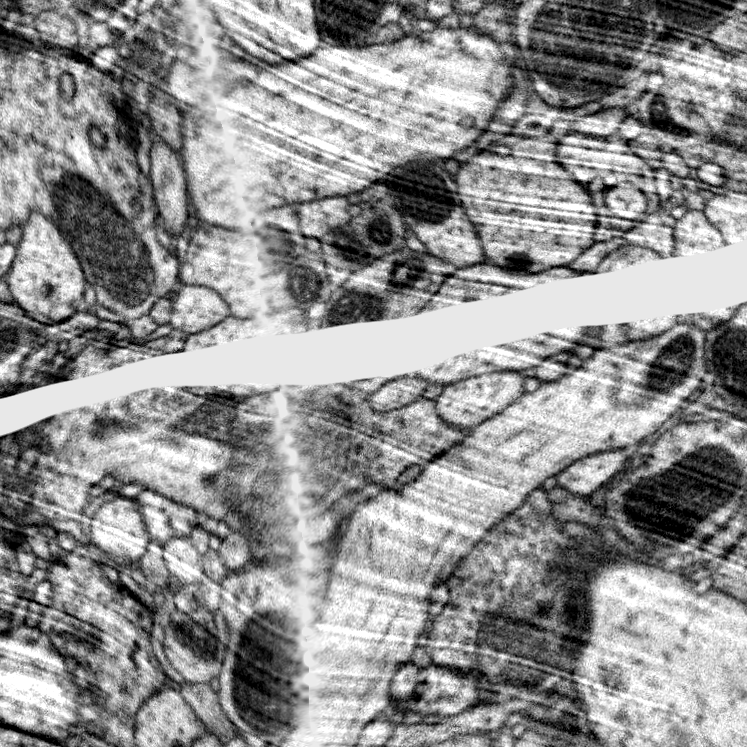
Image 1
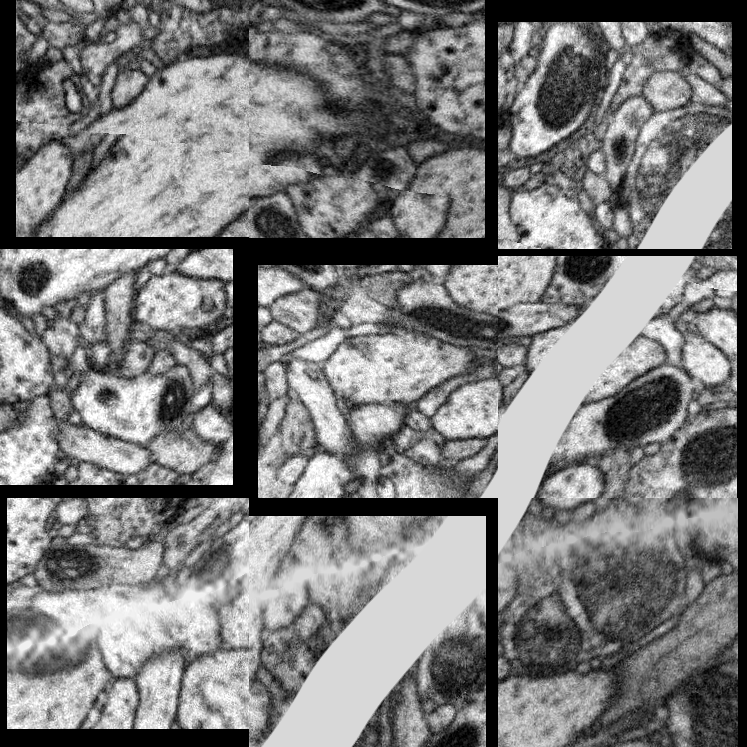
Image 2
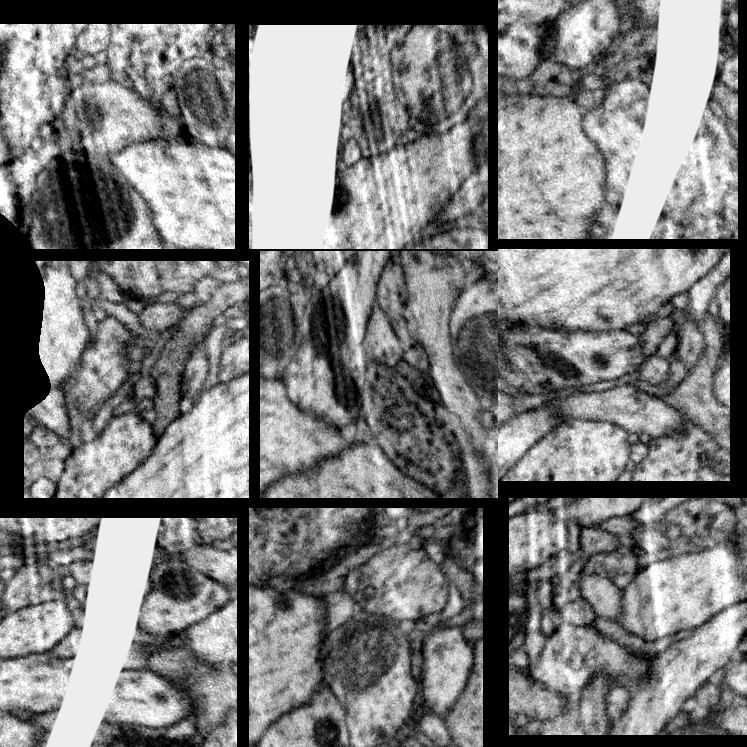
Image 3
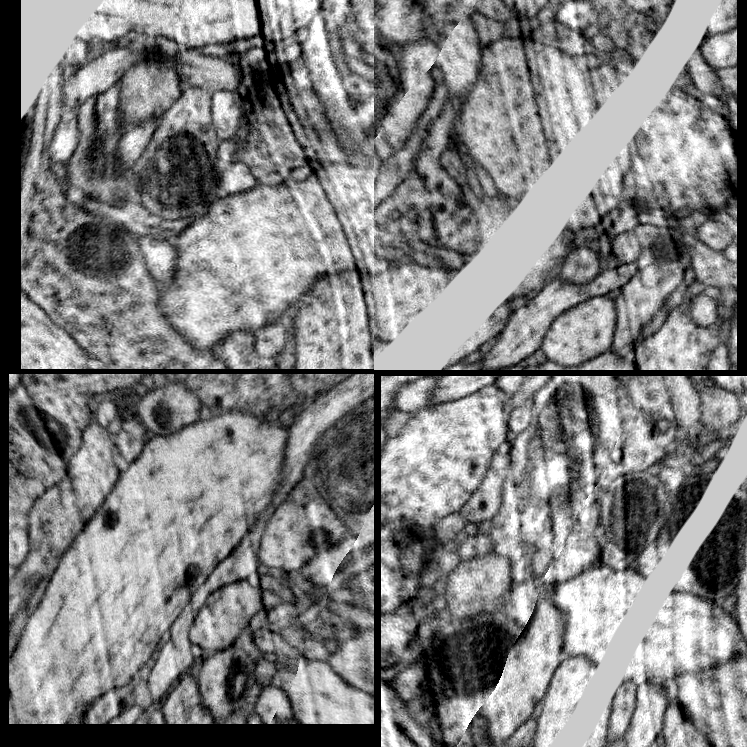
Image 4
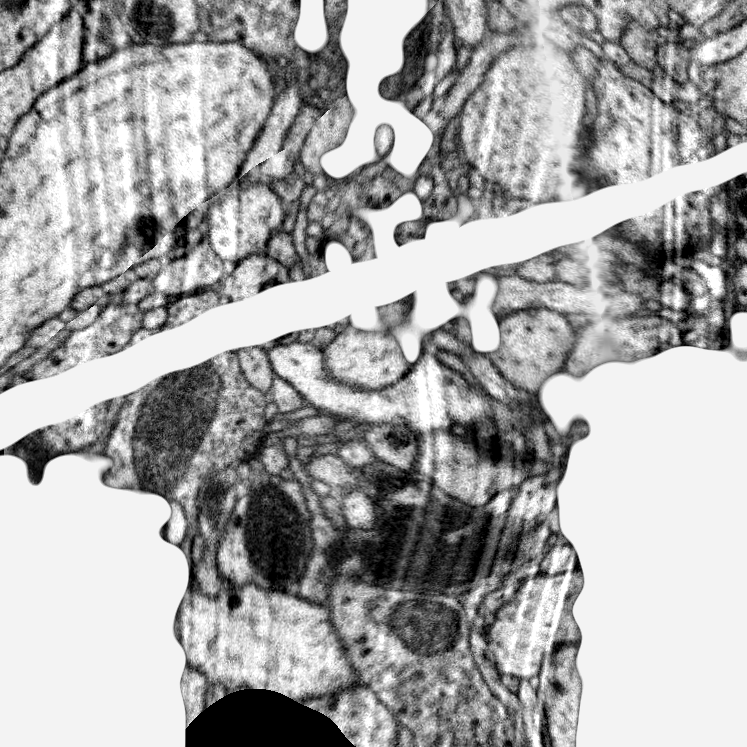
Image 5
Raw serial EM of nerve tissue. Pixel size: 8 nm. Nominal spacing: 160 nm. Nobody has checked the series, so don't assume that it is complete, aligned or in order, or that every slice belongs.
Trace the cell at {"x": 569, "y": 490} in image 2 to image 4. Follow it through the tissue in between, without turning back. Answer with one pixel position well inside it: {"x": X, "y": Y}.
{"x": 324, "y": 703}

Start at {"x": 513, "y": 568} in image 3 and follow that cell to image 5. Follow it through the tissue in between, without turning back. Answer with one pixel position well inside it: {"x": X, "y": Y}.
{"x": 247, "y": 217}

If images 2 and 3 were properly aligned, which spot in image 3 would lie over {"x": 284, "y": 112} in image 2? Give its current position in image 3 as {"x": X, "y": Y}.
{"x": 375, "y": 625}

